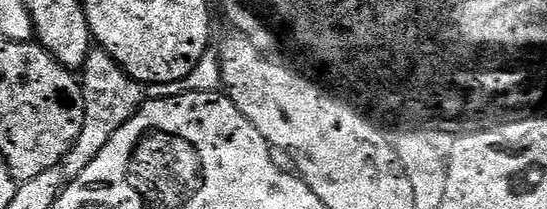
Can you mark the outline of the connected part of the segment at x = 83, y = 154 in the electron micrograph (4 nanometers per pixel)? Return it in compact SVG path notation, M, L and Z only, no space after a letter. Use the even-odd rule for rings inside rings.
M104 50L90 51L85 60L85 67L80 69L79 79L83 94L83 130L79 130L79 138L75 138L75 146L71 146L63 161L63 171L66 177L72 178L83 174L95 157L103 151L103 146L115 138L115 130L127 126L131 118L137 116L137 111L147 99L146 89L135 78L125 73L119 62L111 58Z

